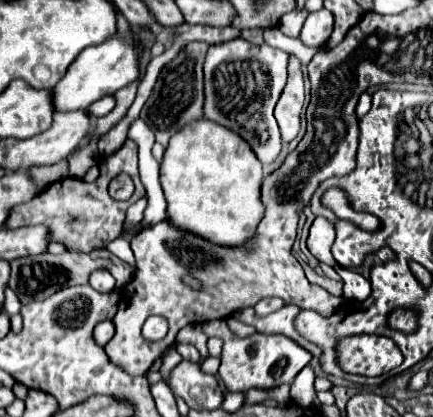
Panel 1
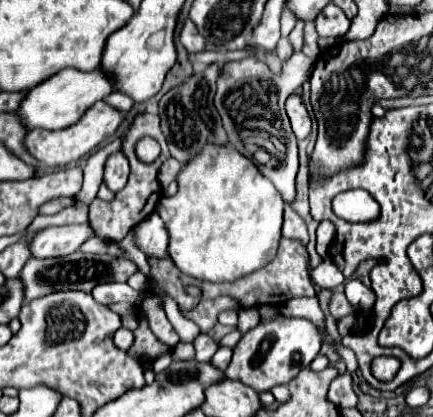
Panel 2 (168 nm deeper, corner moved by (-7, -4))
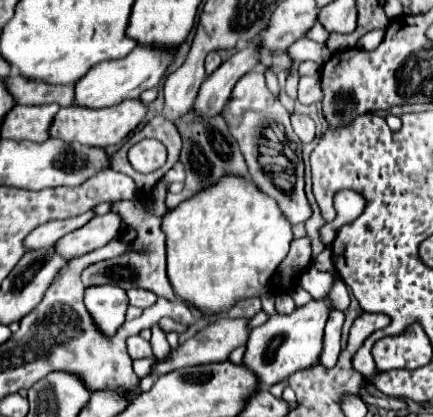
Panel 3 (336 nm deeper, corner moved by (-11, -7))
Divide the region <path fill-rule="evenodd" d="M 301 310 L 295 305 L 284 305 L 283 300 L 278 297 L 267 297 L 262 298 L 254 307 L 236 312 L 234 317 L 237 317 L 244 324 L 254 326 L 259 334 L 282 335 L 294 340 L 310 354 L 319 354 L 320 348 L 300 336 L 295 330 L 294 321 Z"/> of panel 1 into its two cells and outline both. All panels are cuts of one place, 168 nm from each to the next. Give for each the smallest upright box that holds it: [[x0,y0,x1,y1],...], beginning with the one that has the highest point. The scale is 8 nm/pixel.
[[254,297,283,317],[234,305,321,354]]

